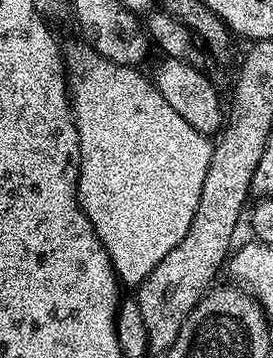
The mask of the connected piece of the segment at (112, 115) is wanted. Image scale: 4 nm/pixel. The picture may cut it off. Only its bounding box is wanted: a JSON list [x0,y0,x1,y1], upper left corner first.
[66,47,213,287]

